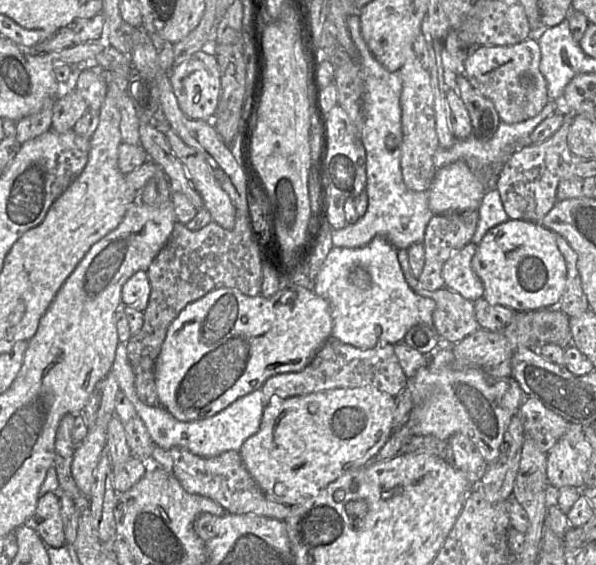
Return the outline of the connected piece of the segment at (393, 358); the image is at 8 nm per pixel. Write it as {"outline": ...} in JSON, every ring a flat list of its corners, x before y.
{"outline":[[330,336,304,369,272,376,261,389,266,406,271,399,287,399,335,388,370,386,395,397,405,388,407,380,393,344,362,350]]}

